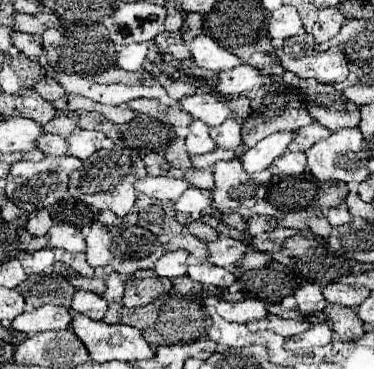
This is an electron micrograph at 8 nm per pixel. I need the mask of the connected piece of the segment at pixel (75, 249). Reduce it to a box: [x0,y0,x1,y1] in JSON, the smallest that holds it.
[49,223,87,253]

